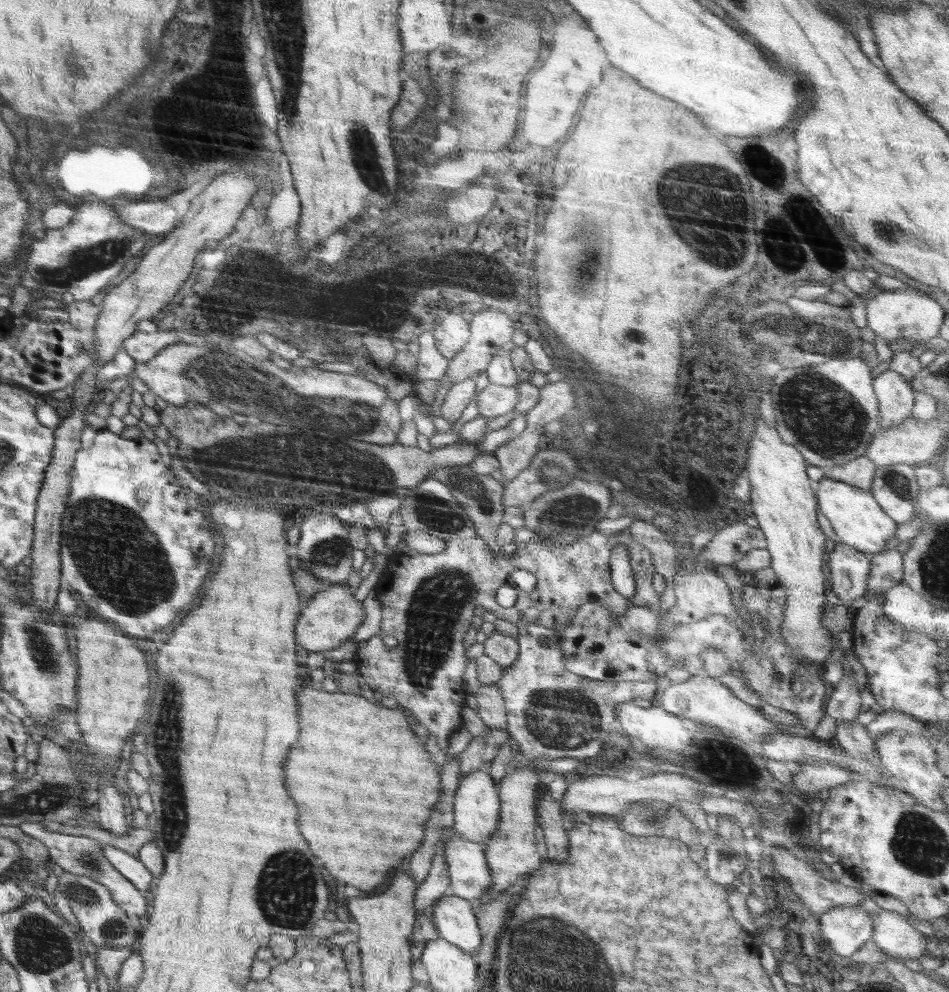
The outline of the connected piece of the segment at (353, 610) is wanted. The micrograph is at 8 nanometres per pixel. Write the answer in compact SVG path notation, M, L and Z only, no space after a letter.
M346 582L336 583L317 592L301 610L294 626L296 645L312 653L336 649L356 634L364 618L362 601L354 597Z

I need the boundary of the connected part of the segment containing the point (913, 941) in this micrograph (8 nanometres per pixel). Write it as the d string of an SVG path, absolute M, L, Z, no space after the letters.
M884 909L878 915L870 915L870 920L874 925L873 941L884 953L908 960L928 954L926 936L916 929L913 920Z

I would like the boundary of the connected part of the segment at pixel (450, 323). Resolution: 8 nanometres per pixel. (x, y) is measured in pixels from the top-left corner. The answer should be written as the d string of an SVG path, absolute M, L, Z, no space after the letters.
M458 314L446 316L433 331L438 352L448 360L452 360L462 350L471 335L468 320L462 320Z

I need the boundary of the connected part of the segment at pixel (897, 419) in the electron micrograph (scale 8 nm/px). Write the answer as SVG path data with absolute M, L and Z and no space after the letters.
M887 369L879 373L873 378L873 389L879 402L882 427L901 425L905 418L912 416L915 395L899 372Z

